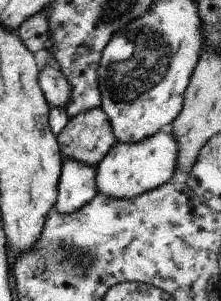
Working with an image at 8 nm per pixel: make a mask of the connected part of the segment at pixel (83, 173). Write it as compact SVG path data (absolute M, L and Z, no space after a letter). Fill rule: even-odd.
M65 159L60 167L57 195L53 205L60 215L82 208L96 195L95 167Z

